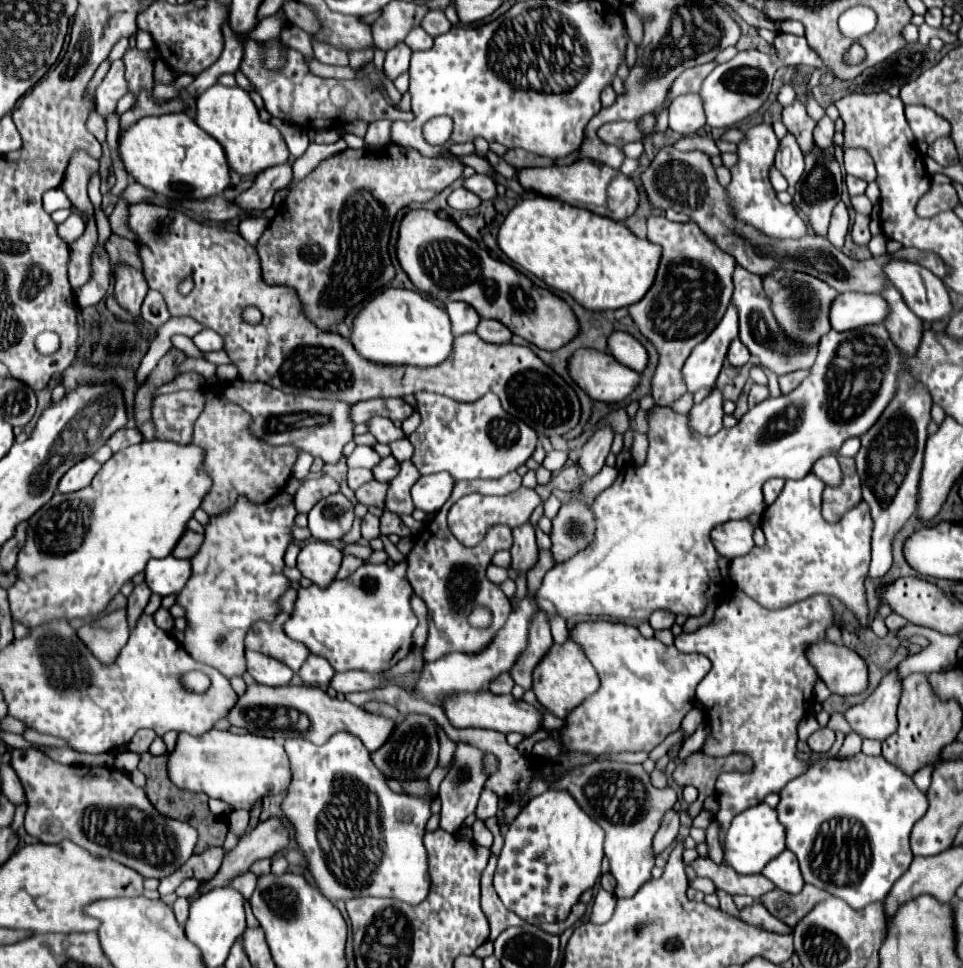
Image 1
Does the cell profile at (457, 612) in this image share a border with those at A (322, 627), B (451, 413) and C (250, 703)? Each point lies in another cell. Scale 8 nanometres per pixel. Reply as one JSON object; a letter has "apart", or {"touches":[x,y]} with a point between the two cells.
{"A":{"touches":[408,579]},"B":{"touches":[485,479]},"C":"apart"}

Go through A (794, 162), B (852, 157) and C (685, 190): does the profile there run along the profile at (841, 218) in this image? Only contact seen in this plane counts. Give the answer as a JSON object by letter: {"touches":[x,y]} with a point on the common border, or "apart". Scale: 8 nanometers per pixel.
{"A":"apart","B":"apart","C":{"touches":[832,243]}}

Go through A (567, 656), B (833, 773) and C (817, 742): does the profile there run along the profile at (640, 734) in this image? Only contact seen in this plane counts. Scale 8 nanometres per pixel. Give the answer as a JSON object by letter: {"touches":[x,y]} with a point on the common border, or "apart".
{"A":{"touches":[595,671]},"B":"apart","C":"apart"}

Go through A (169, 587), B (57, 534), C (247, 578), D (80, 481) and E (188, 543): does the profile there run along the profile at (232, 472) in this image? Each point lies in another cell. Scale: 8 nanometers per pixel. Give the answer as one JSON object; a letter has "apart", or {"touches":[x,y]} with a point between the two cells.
{"A":"apart","B":{"touches":[203,471]},"C":{"touches":[236,499]},"D":"apart","E":"apart"}

